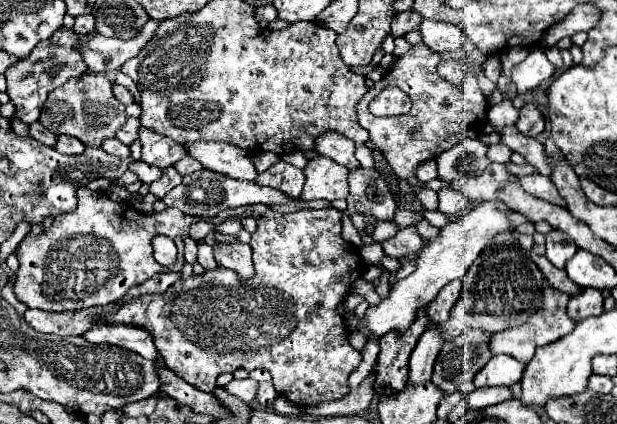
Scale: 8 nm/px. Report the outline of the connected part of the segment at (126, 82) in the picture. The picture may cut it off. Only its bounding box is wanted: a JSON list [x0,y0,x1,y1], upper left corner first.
[115,72,140,105]

